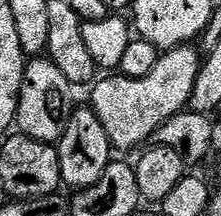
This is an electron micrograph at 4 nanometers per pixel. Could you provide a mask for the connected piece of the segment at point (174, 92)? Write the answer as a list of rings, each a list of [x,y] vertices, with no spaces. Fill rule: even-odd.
[[[179,45],[166,50],[160,56],[157,67],[153,67],[153,71],[144,77],[100,76],[90,86],[89,105],[97,119],[101,119],[101,127],[105,127],[112,146],[116,150],[135,149],[143,144],[146,146],[169,118],[184,112],[193,95],[193,83],[197,83],[200,64],[201,53],[199,57],[195,47]]]

